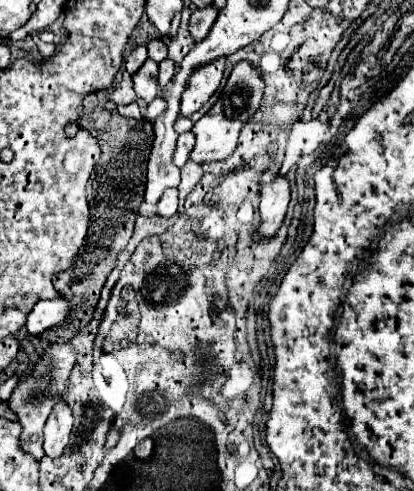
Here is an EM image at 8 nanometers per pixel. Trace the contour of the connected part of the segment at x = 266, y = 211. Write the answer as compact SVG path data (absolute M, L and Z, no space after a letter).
M275 174L271 182L261 184L259 196L261 196L261 202L259 202L259 212L261 212L259 234L267 238L267 236L273 236L279 230L279 226L283 224L287 204L289 204L289 196L291 196L289 180L281 174Z

